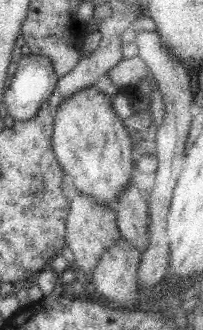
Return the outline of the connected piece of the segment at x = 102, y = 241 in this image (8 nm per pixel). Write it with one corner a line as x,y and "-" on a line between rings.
77,191
76,195
72,197
72,201
69,202
66,229
66,245
73,251
75,257
73,263
84,273
92,273
100,255
106,249
110,249
122,236
117,226
115,209
102,205
94,197
88,196
88,193
80,193
80,191

